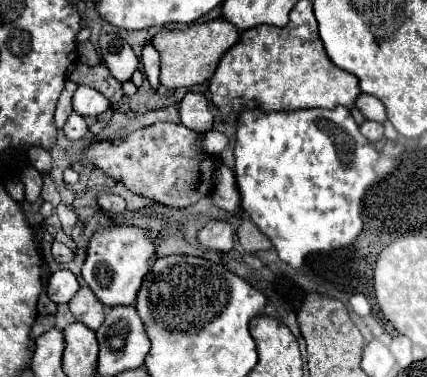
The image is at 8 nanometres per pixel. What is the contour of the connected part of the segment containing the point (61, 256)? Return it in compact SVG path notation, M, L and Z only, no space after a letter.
M54 241L54 245L52 245L52 255L54 255L54 259L56 259L58 263L62 263L62 265L74 259L74 251L72 251L70 247L66 247L64 243L58 243L58 241Z

